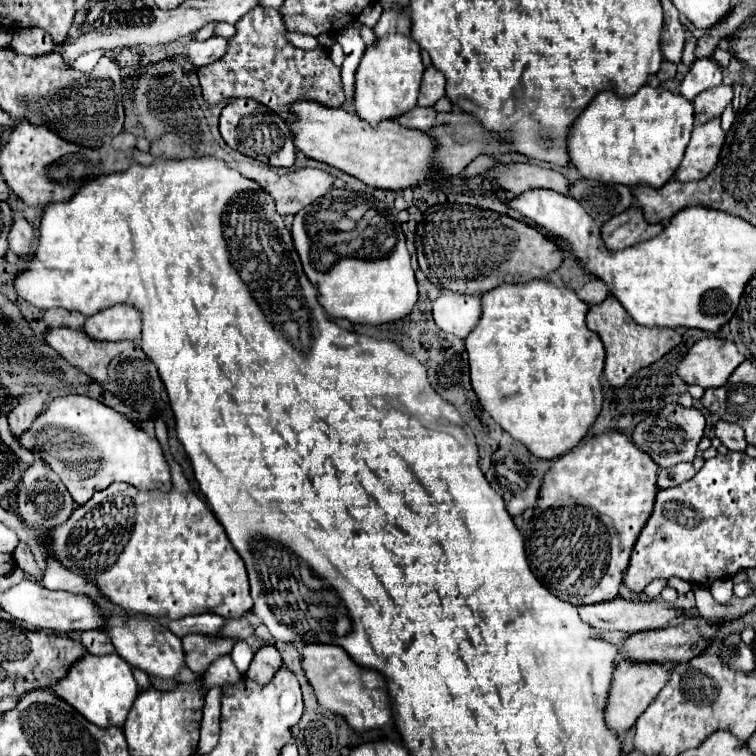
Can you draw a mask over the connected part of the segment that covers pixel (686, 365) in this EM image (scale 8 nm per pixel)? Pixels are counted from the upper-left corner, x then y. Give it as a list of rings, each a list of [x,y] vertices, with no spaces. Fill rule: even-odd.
[[[711,336],[691,346],[687,358],[679,362],[679,376],[687,384],[717,388],[727,382],[741,362],[745,362],[745,356],[731,340]]]

